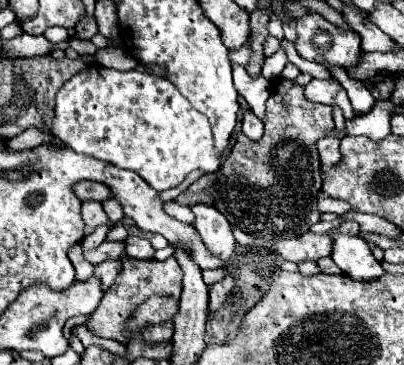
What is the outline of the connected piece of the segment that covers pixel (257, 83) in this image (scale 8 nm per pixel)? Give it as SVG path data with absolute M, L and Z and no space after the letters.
M234 66L232 70L234 70L234 86L236 86L238 94L244 96L250 110L256 112L256 116L260 120L264 120L264 112L266 112L264 102L270 96L270 90L268 90L270 82L264 76L256 76L256 78L248 76L244 66Z

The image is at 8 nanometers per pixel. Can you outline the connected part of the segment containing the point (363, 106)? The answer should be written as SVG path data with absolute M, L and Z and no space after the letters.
M328 64L323 65L326 68L329 68L333 77L338 80L344 87L344 90L348 92L348 98L350 98L350 102L352 102L352 106L354 106L354 110L356 110L356 112L366 114L366 112L374 106L374 102L376 102L376 100L372 98L372 94L368 92L368 88L366 88L362 82L358 82L358 80L350 78L343 68L329 66Z

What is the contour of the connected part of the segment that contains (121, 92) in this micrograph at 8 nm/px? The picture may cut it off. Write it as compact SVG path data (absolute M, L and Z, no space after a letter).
M100 64L86 66L58 90L56 118L52 128L56 138L62 144L70 146L74 152L88 154L92 158L110 162L124 170L132 170L158 192L178 186L186 178L186 174L190 174L196 168L202 168L204 172L216 172L220 166L208 118L202 112L198 112L178 92L174 84L170 84L166 78L148 72L118 72L112 68L104 68Z

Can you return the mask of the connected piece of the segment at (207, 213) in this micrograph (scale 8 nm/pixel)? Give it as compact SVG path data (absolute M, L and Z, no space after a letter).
M192 204L190 208L196 214L194 228L200 232L206 248L210 248L210 252L218 254L226 262L232 256L236 244L232 236L232 226L214 206Z

